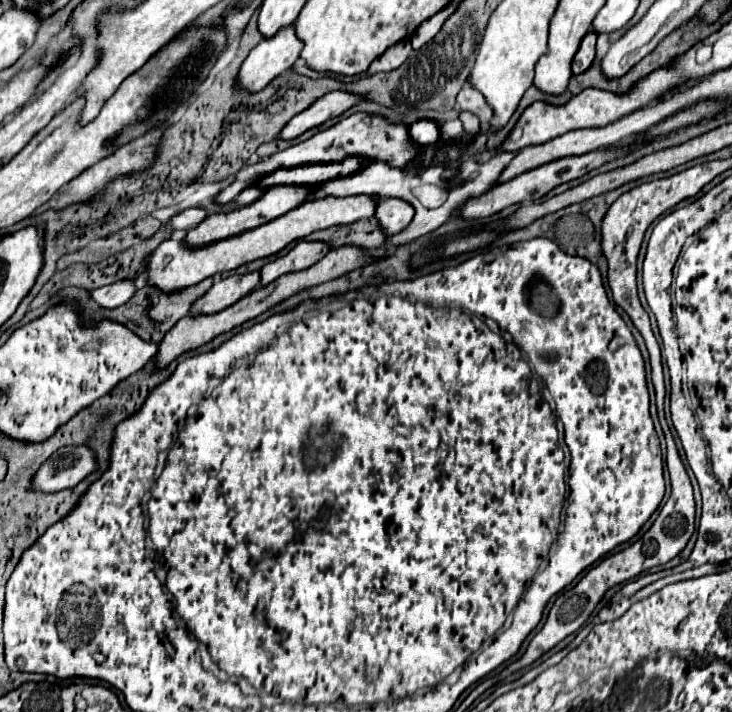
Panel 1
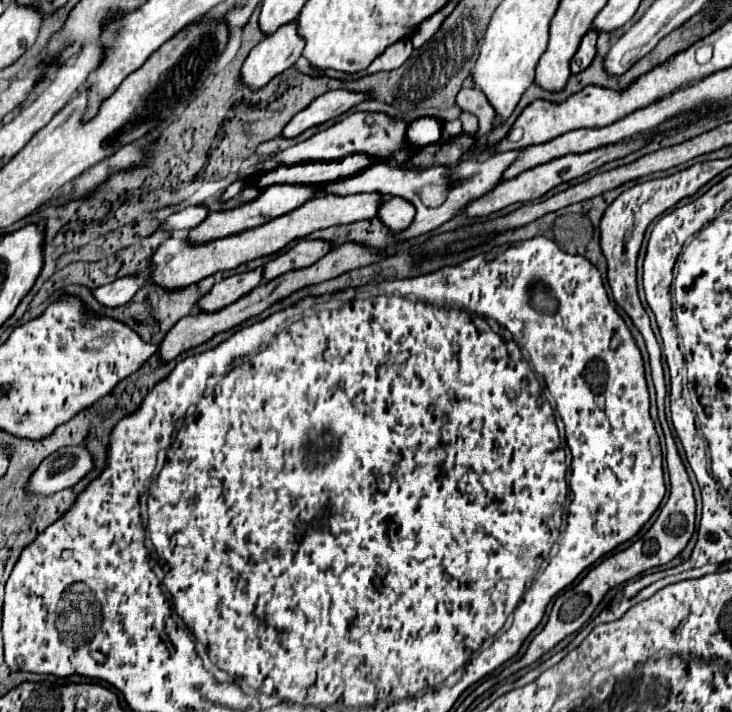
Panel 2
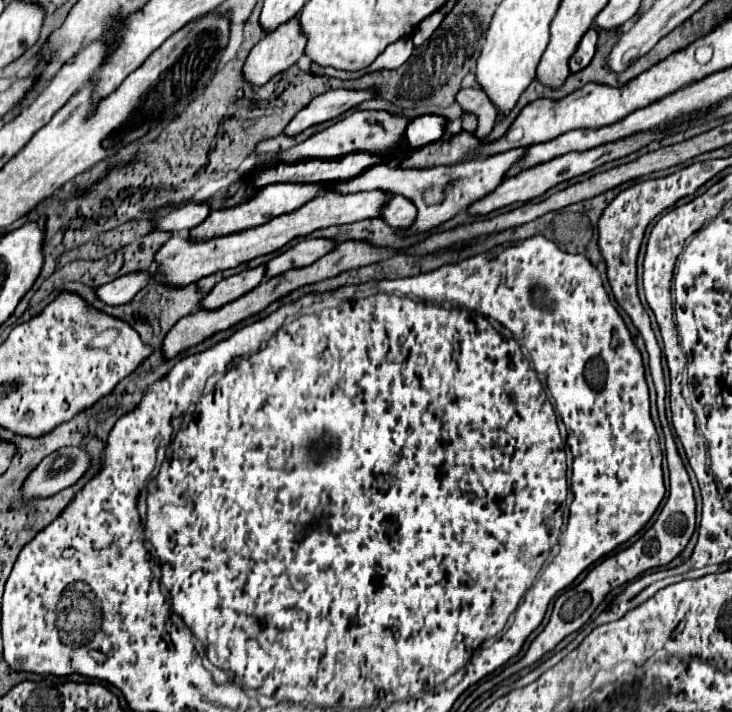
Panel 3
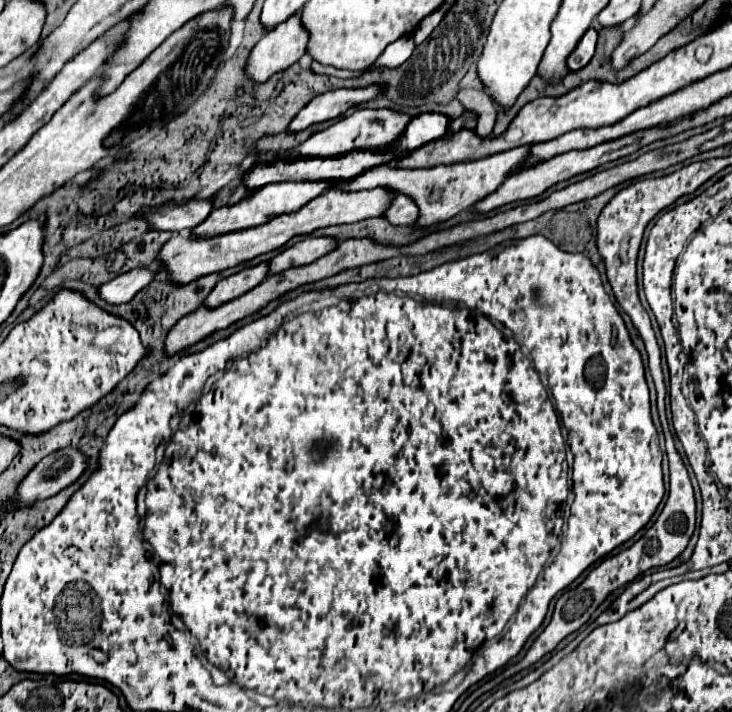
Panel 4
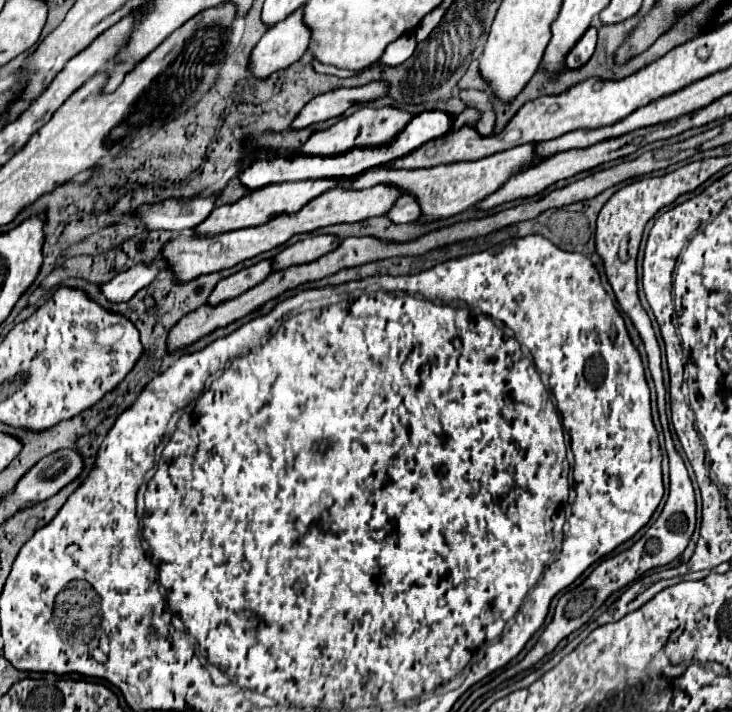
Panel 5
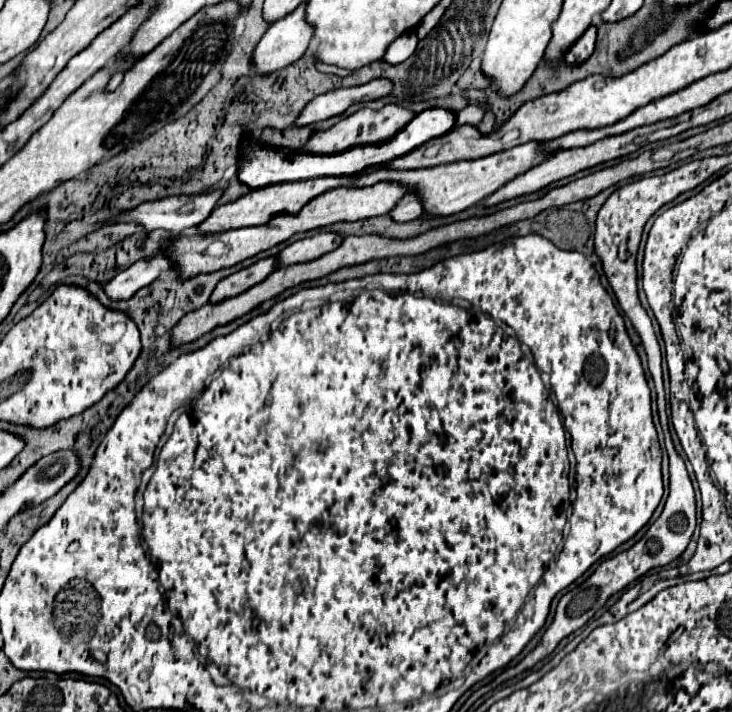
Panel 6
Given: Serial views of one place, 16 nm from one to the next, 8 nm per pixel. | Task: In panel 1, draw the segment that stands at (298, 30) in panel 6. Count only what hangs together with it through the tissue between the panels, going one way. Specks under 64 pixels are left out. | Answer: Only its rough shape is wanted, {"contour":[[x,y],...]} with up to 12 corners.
{"contour":[[294,24],[252,48],[240,86],[262,90],[300,58]]}

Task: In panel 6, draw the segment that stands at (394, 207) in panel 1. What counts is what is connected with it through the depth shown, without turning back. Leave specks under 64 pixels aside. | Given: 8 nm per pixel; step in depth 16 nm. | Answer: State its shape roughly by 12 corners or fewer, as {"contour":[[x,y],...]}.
{"contour":[[404,196],[390,212],[396,222],[408,222],[424,214],[420,196]]}

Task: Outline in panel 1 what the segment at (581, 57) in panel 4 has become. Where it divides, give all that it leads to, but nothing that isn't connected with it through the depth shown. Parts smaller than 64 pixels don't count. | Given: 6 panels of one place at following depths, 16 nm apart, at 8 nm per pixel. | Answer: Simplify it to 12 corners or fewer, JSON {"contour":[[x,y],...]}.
{"contour":[[588,32],[572,60],[576,74],[594,60],[596,32]]}

